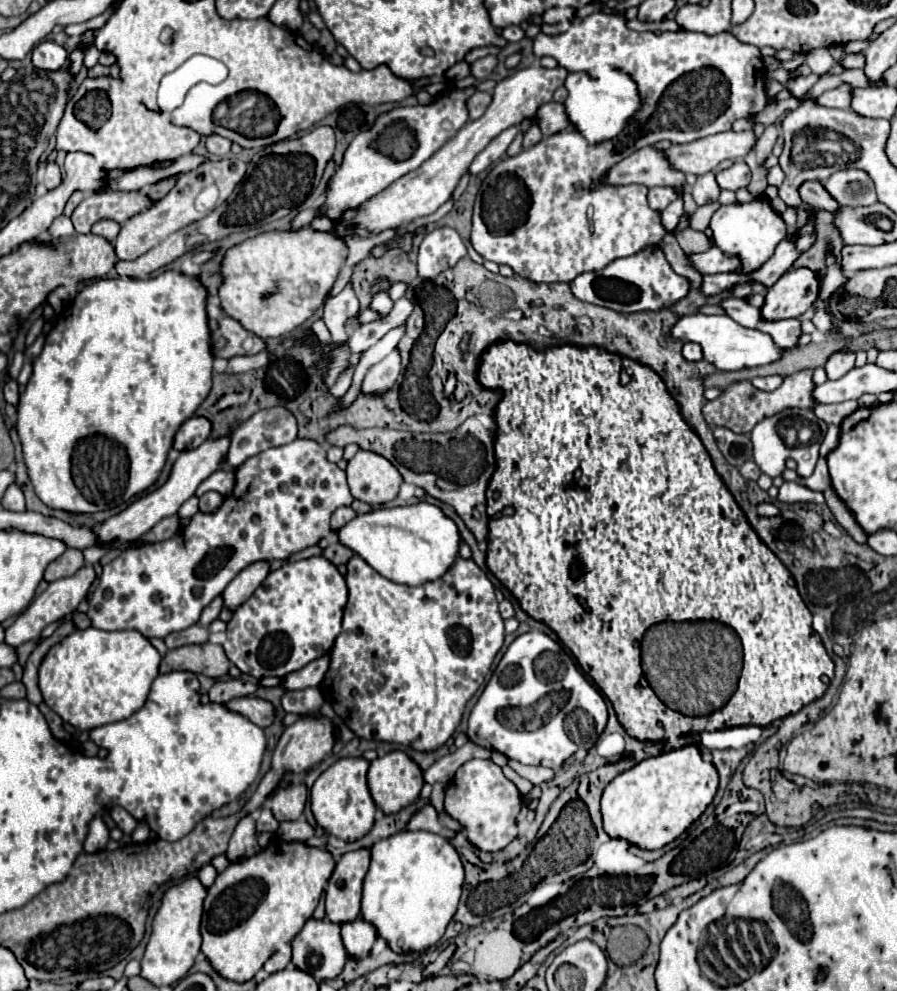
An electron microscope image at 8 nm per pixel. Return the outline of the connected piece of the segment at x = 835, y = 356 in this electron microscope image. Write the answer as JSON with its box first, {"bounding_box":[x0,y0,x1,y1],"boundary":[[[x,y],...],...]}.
{"bounding_box":[825,350,855,380],"boundary":[[[837,350],[829,356],[829,360],[825,364],[825,372],[827,372],[829,380],[837,380],[837,378],[845,376],[853,366],[855,366],[855,352],[853,350]]]}

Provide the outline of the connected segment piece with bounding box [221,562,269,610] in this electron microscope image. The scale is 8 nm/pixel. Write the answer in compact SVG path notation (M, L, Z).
M255 562L241 570L241 574L237 574L237 578L233 578L233 582L229 582L229 586L221 594L225 608L237 610L257 590L257 586L267 578L267 574L269 562Z

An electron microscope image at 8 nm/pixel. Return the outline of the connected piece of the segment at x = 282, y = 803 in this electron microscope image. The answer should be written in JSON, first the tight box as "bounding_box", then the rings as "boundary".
{"bounding_box":[267,784,307,822],"boundary":[[[289,784],[287,788],[277,790],[267,806],[271,808],[273,816],[283,822],[283,820],[297,820],[303,814],[303,808],[307,804],[307,786],[301,784]]]}

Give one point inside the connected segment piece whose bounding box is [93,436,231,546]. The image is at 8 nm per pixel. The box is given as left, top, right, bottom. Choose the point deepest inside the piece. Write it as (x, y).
(193, 466)

